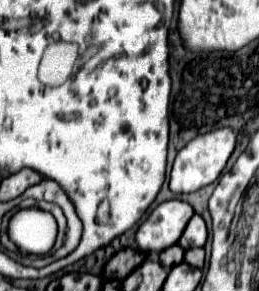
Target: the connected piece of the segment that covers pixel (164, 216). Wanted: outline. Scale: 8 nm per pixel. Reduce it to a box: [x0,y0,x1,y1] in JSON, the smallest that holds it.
[137,200,193,256]

